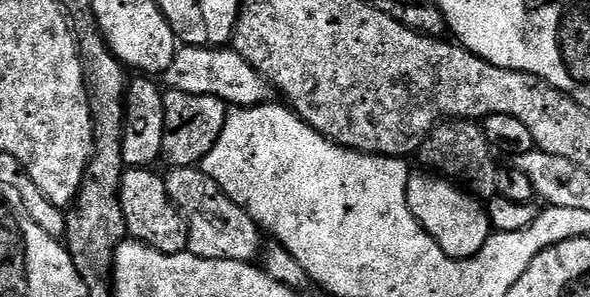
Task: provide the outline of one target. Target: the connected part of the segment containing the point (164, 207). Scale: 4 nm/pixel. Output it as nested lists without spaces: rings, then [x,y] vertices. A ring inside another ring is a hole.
[[[130,167],[122,174],[122,186],[118,192],[124,207],[126,232],[135,241],[151,245],[161,253],[184,253],[188,249],[188,227],[181,209],[168,195],[165,180],[154,174],[150,167]]]

